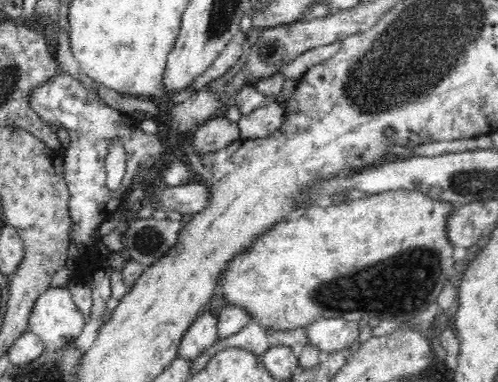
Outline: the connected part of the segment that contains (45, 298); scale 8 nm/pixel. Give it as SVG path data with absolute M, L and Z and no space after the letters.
M50 286L36 299L28 329L42 339L46 351L54 352L75 345L87 320L68 286Z

